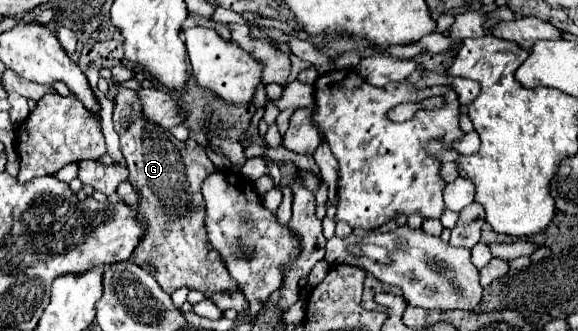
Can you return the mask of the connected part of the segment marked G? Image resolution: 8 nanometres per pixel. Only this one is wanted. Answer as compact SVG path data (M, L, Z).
M112 82L110 86L118 88L112 114L114 130L120 136L120 148L130 170L130 182L140 192L138 210L142 212L142 216L146 216L150 224L150 232L140 240L138 248L134 250L134 262L146 268L158 280L160 288L166 294L172 294L180 286L200 290L204 296L238 288L238 284L234 284L234 278L226 272L222 256L218 256L206 236L206 206L200 188L206 176L218 170L208 158L206 148L194 138L180 142L170 134L170 130L148 122L142 114L142 104L136 90L120 88L118 82Z

